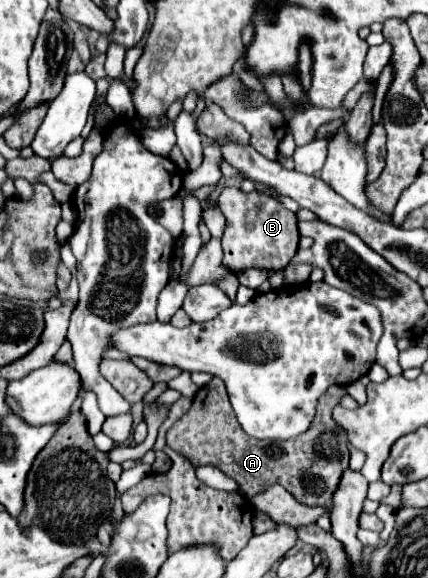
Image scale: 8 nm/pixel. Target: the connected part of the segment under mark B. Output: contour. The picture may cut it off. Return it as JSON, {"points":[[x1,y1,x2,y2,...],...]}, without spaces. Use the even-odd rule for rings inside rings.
{"points":[[225,187,217,199,219,209,227,219,227,227,223,233,223,263,239,273,247,267,261,267,267,271,285,269,289,259,297,253,299,231,297,217,287,211,281,203,263,193,243,193,237,187]]}

